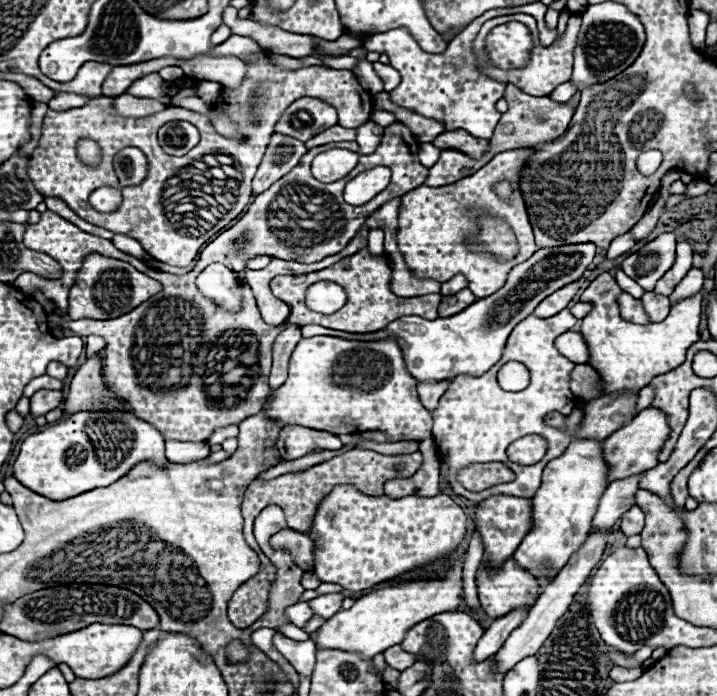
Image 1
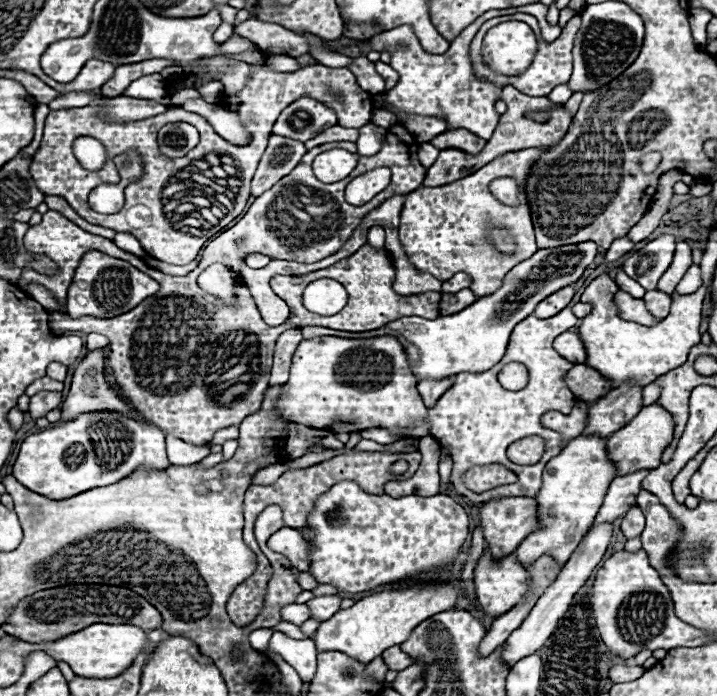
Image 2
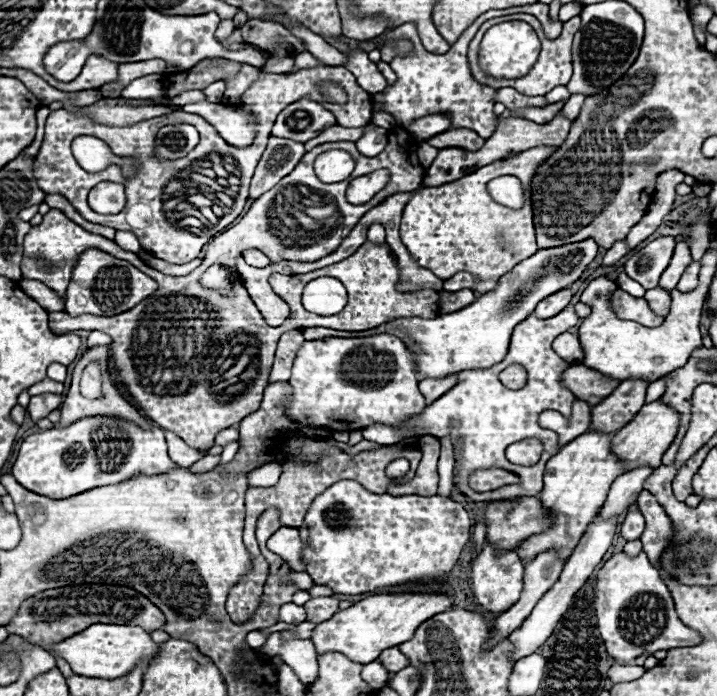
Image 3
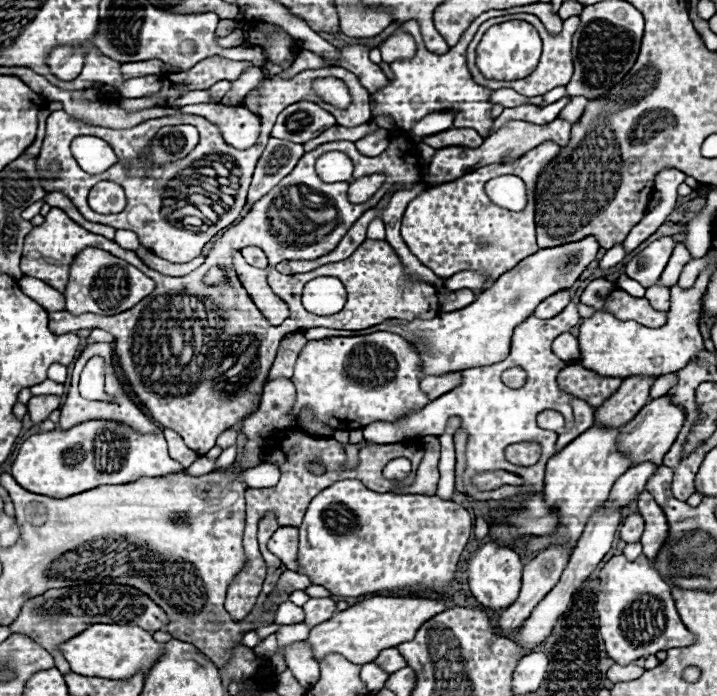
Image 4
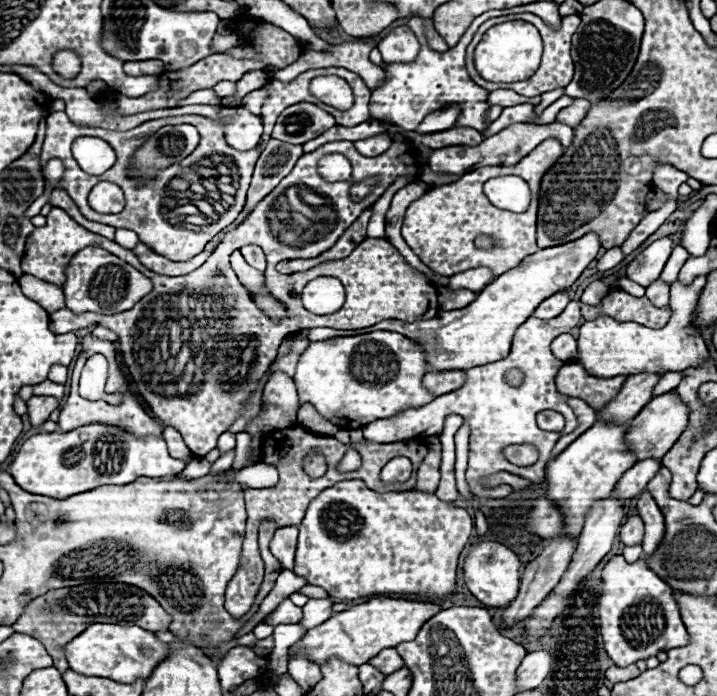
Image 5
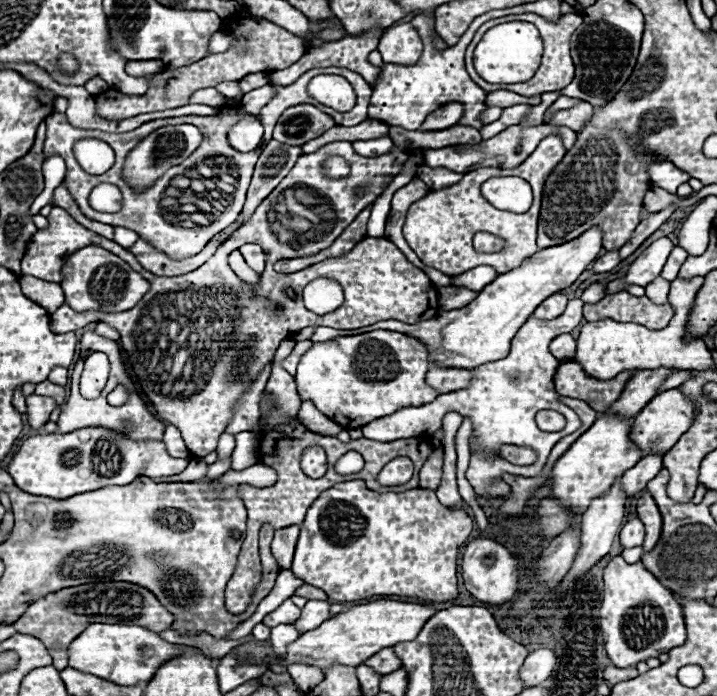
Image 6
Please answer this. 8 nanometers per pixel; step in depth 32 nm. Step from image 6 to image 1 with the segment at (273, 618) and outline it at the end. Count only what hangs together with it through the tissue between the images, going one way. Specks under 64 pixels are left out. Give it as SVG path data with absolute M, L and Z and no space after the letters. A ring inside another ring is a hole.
M308 602L292 604L292 606L288 606L288 608L284 610L284 614L286 614L286 618L288 618L292 624L296 624L298 628L302 628L302 626L312 618L312 610L310 610Z

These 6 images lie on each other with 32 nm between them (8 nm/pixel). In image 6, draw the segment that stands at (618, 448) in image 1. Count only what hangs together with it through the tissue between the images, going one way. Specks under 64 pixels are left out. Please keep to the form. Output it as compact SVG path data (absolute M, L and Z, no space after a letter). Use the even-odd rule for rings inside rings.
M680 386L664 390L664 392L656 394L644 406L644 410L636 416L630 438L642 448L642 456L646 456L646 454L664 454L680 440L682 432L686 432L690 428L690 424L694 422L696 412L698 412L696 404L682 392Z

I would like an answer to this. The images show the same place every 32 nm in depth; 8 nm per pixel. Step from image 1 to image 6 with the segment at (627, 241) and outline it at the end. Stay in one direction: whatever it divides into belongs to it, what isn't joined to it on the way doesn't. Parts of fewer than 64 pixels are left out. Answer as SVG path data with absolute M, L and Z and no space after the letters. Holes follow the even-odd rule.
M606 252L602 258L596 260L596 264L594 264L592 271L594 273L604 273L612 270L612 268L618 266L618 264L620 264L620 256L618 256L618 252Z

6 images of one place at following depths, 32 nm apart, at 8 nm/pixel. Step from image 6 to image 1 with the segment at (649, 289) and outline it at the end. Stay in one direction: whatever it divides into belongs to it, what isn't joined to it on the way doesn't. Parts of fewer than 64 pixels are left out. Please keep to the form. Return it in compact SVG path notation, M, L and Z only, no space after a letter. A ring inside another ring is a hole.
M646 292L642 296L642 302L644 302L644 308L646 308L652 322L662 322L670 312L668 296L662 296L662 294L656 294L656 292Z

